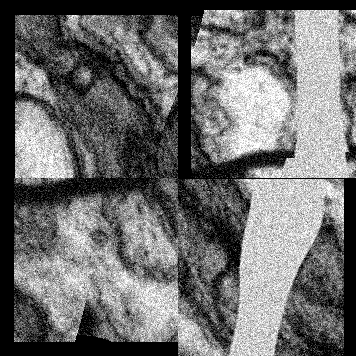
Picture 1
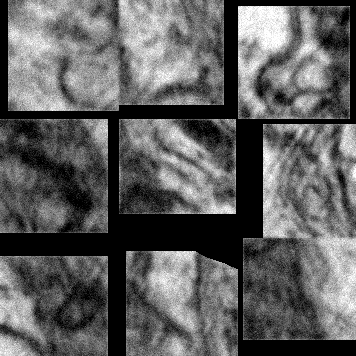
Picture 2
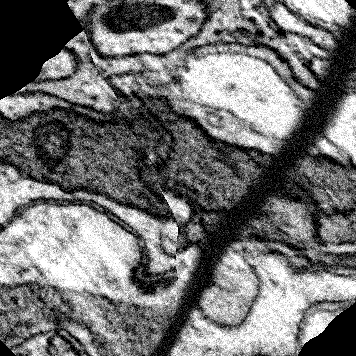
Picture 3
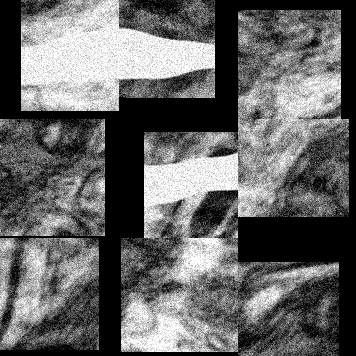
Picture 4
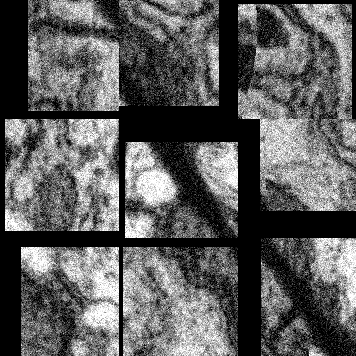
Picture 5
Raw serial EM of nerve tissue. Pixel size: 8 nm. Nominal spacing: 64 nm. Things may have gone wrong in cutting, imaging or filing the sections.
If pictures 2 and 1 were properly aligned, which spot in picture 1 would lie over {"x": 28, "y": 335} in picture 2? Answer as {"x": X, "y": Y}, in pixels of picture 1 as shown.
{"x": 47, "y": 98}

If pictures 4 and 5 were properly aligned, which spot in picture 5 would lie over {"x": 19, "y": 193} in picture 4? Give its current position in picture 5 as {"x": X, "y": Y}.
{"x": 151, "y": 69}

